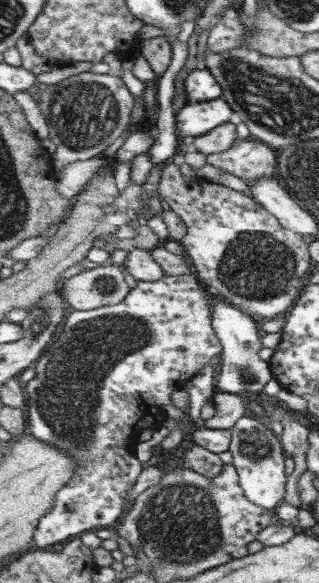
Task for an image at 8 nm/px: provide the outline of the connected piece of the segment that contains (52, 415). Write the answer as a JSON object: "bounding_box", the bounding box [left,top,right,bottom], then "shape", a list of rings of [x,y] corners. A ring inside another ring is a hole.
{"bounding_box":[25,273,222,549],"shape":[[[191,273],[164,275],[157,281],[138,281],[137,285],[129,292],[129,296],[120,304],[114,306],[104,306],[96,310],[70,311],[54,342],[49,345],[49,348],[34,364],[37,375],[25,386],[29,401],[26,404],[28,432],[35,438],[38,438],[38,440],[42,440],[42,442],[48,442],[52,446],[60,447],[62,450],[65,450],[66,454],[74,456],[76,462],[78,462],[78,471],[76,471],[73,481],[57,494],[54,508],[44,518],[41,518],[39,527],[34,534],[34,548],[48,549],[54,546],[54,544],[60,545],[61,543],[70,542],[74,538],[80,538],[84,533],[90,531],[94,532],[98,529],[108,530],[120,520],[120,516],[124,514],[124,508],[126,508],[126,494],[136,484],[138,476],[145,469],[145,465],[136,458],[134,452],[140,432],[142,430],[160,428],[162,422],[168,420],[168,415],[162,408],[172,405],[172,398],[170,398],[172,392],[187,387],[190,378],[194,378],[206,364],[210,364],[212,358],[216,358],[216,356],[222,353],[221,339],[218,338],[217,331],[213,327],[213,305],[211,304],[210,296],[208,291],[203,290],[196,276]]]}

